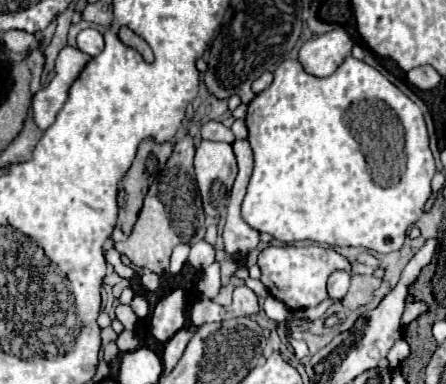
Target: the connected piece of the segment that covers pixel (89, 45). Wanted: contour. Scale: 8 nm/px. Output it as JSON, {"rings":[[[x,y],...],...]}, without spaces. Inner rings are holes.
{"rings":[[[84,29],[78,33],[78,49],[90,57],[96,57],[104,49],[104,37],[98,29]]]}

